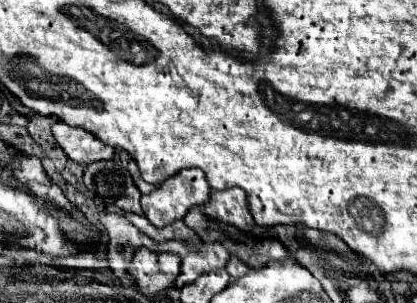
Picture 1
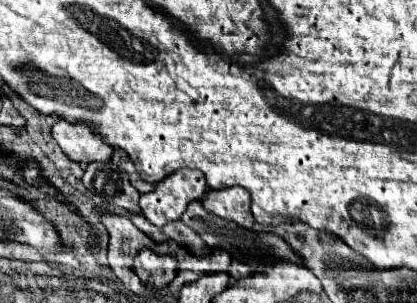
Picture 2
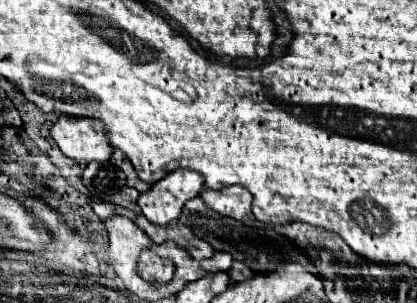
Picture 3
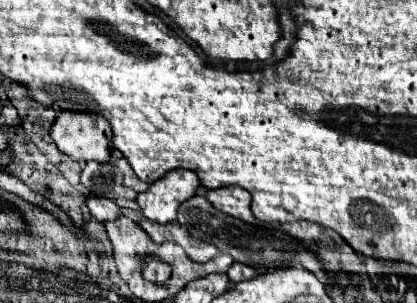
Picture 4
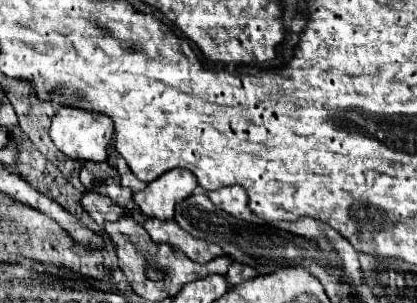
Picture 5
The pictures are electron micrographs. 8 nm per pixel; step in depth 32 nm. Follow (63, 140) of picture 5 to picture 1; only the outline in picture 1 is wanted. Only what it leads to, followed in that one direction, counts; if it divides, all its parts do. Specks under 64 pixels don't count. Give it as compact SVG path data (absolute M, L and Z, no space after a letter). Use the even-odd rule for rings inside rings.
M58 120L56 124L52 124L52 132L60 148L76 164L92 164L92 162L114 158L116 150L108 144L102 144L92 132L84 128L74 128Z

